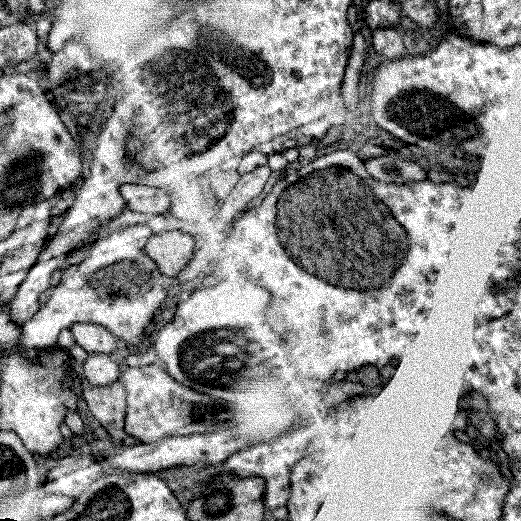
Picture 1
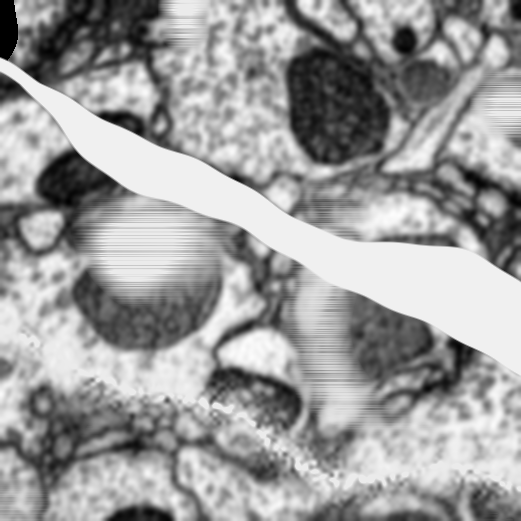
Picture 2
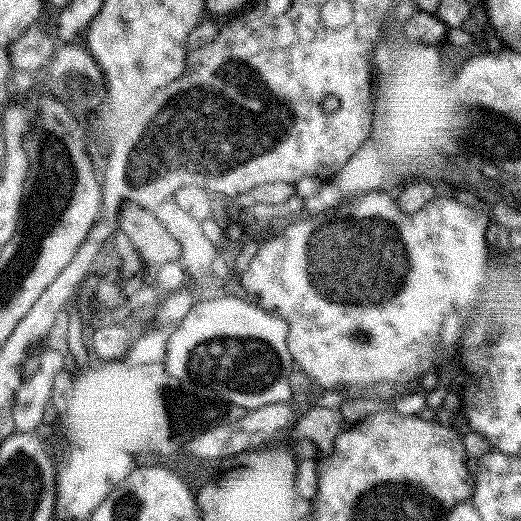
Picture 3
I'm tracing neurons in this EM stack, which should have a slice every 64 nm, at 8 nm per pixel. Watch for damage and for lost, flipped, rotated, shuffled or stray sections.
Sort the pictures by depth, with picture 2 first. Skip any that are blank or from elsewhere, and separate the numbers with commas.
2, 1, 3

